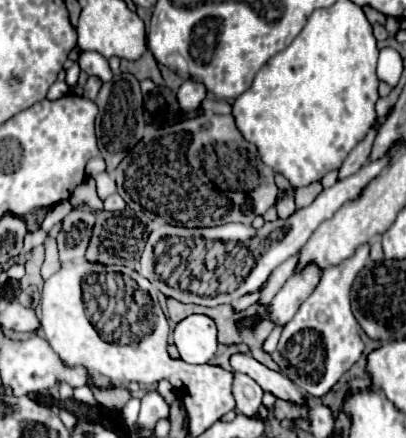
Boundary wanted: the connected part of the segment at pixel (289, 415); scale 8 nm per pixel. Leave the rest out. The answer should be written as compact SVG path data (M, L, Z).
M277 399L275 401L275 415L277 419L287 419L287 421L295 421L295 419L305 419L309 413L309 401L305 399L303 403L299 403L299 407L295 407L295 403L287 403L285 399Z

